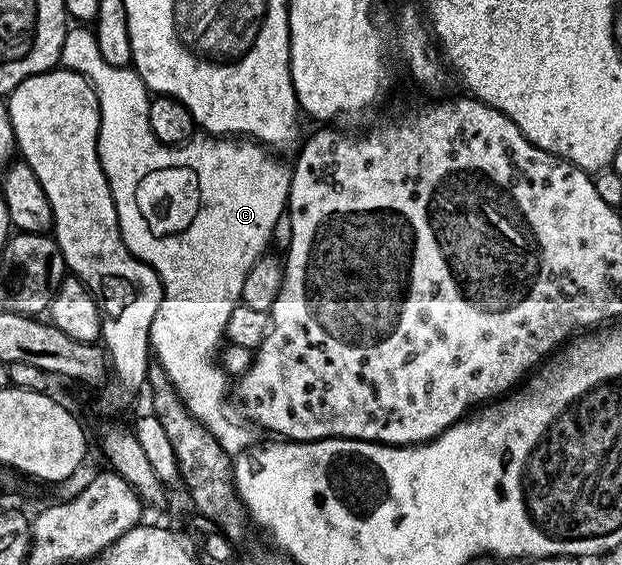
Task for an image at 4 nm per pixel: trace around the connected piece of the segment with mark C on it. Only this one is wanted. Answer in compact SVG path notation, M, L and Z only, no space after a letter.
M81 24L74 27L74 30L73 27L66 29L60 65L82 74L97 93L101 113L97 155L115 200L121 235L129 251L159 276L165 293L159 312L155 312L155 320L151 320L149 344L152 357L173 382L175 392L189 410L189 415L207 427L226 454L236 456L250 445L250 427L236 417L233 419L225 407L227 375L221 368L219 347L225 338L227 320L241 302L243 280L247 280L247 272L251 272L257 259L266 253L265 245L277 221L280 218L282 221L286 213L290 167L284 166L276 153L252 140L234 140L229 136L194 136L180 146L169 146L159 141L155 132L151 132L149 123L151 91L145 87L136 70L132 65L107 64L99 52L96 33Z

